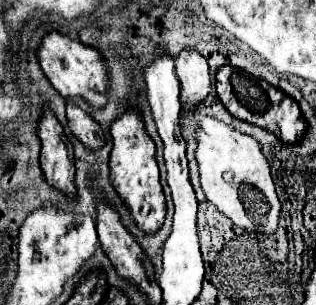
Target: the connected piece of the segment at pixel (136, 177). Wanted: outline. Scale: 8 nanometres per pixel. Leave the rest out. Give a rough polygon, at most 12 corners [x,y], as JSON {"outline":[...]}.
{"outline":[[136,110],[112,124],[110,182],[148,234],[164,224],[154,142]]}

